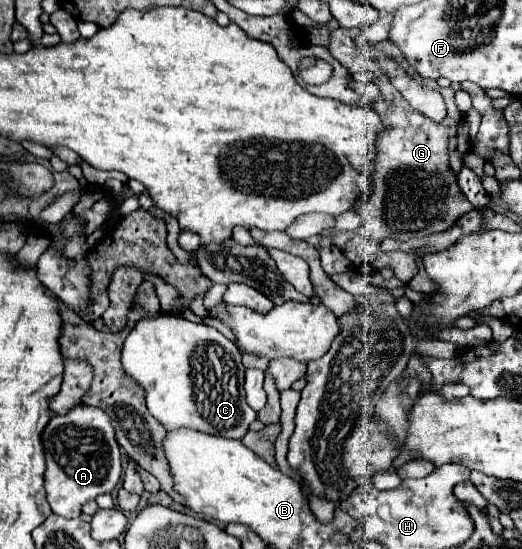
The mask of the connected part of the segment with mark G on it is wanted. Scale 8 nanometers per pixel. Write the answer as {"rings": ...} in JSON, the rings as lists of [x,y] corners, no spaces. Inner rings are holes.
{"rings":[[[384,74],[376,84],[382,98],[372,106],[382,116],[386,128],[376,142],[374,194],[366,202],[360,200],[356,206],[360,228],[354,232],[332,230],[332,244],[340,248],[354,266],[372,262],[384,238],[410,240],[416,236],[446,232],[454,226],[456,218],[460,218],[460,188],[456,174],[448,164],[448,138],[456,134],[456,124],[460,122],[458,108],[450,102],[448,116],[442,124],[436,124],[422,112],[414,110]]]}

